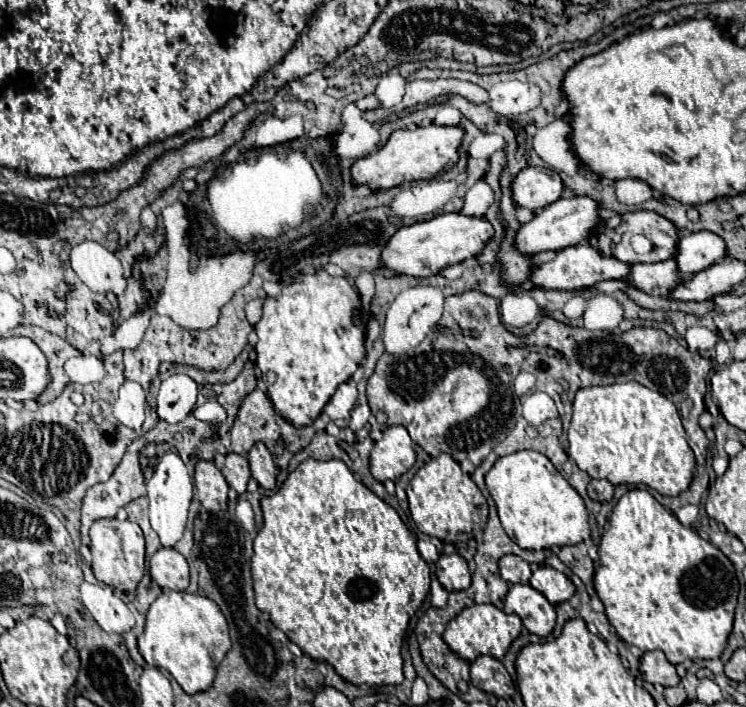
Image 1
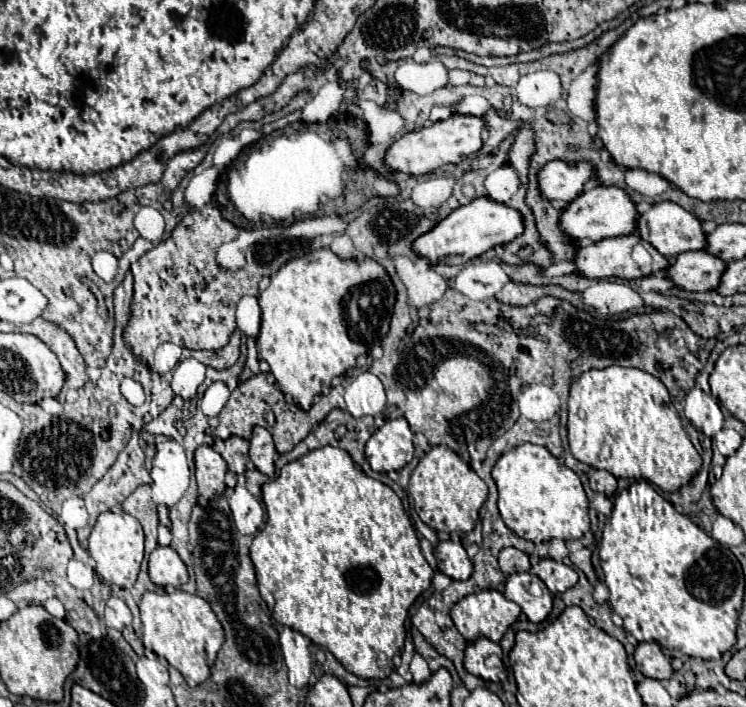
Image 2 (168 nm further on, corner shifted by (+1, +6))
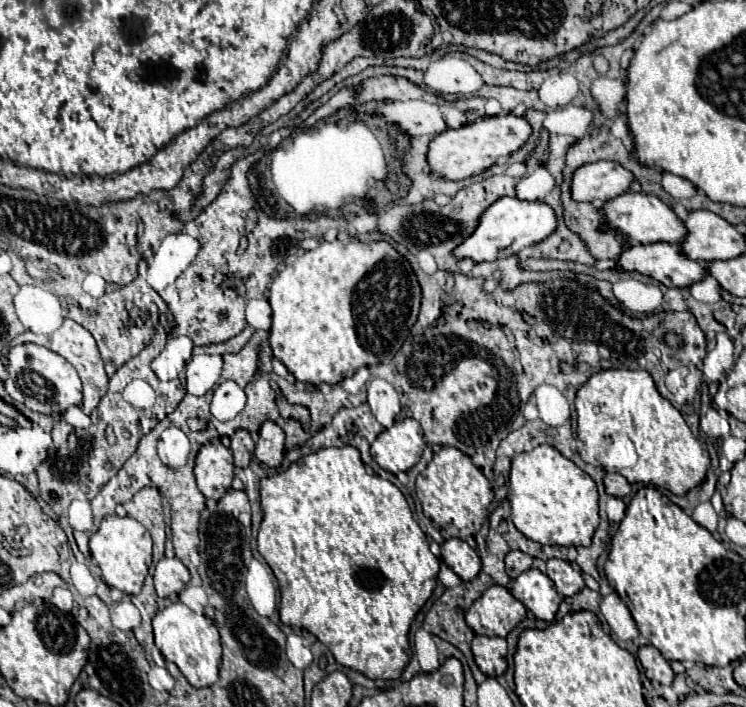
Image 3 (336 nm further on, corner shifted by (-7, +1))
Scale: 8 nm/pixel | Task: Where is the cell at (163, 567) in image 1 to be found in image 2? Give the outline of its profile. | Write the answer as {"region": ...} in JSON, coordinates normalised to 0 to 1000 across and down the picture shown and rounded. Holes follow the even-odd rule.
{"region":[[[209,774],[198,791],[198,810],[212,830],[241,830],[252,825],[252,808],[231,774]]]}

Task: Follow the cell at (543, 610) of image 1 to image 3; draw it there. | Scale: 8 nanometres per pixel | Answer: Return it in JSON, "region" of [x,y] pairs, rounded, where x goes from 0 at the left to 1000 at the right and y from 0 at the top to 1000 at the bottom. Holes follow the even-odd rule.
{"region":[[[718,803],[700,809],[689,823],[684,837],[694,846],[718,874],[740,880],[753,843],[745,837],[743,823]]]}

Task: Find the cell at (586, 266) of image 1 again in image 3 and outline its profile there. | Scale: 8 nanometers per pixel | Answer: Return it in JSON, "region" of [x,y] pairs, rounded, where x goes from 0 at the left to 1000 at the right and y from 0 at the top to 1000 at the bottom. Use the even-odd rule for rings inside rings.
{"region":[[[877,342],[877,345],[866,345],[866,348],[853,345],[847,351],[839,351],[826,365],[826,379],[834,385],[855,385],[861,390],[871,390],[874,396],[879,396],[882,402],[895,405],[895,407],[920,407],[946,390],[946,379],[938,371],[912,362],[909,345],[898,345],[898,342]]]}

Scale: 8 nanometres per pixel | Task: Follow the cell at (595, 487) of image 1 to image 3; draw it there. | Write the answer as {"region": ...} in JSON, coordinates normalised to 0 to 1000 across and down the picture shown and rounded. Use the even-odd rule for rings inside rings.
{"region":[[[812,670],[810,673],[810,690],[812,690],[812,699],[826,702],[826,704],[836,704],[845,699],[845,685],[831,670]]]}

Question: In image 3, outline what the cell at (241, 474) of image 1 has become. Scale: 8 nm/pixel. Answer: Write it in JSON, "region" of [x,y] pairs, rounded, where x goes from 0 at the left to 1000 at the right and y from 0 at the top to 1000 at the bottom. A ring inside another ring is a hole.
{"region":[[[319,608],[311,617],[311,631],[308,634],[311,634],[311,642],[314,642],[314,656],[319,662],[332,662],[338,645],[340,645],[340,625],[338,625],[335,614]]]}

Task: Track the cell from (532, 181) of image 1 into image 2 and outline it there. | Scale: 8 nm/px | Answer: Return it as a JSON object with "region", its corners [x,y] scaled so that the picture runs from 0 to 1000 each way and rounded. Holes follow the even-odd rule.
{"region":[[[737,228],[724,242],[724,270],[735,284],[769,284],[783,262],[799,250],[799,233],[791,228]]]}

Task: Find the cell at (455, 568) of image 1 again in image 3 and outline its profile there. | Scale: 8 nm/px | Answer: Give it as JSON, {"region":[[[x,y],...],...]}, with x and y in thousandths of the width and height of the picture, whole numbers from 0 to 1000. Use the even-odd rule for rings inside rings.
{"region":[[[606,761],[592,769],[592,792],[601,803],[606,803],[622,823],[630,823],[643,809],[643,789],[635,775],[630,775],[622,764]]]}

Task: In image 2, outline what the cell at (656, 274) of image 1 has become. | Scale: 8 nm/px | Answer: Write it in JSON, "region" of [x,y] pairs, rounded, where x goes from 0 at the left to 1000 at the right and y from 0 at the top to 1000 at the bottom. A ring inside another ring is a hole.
{"region":[[[925,355],[901,366],[893,392],[920,412],[952,412],[962,406],[973,372],[949,355]]]}

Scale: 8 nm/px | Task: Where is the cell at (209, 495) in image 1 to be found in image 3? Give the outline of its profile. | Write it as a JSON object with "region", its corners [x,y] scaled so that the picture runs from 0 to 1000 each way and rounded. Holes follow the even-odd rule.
{"region":[[[284,622],[282,628],[271,631],[263,645],[260,659],[265,693],[284,707],[295,707],[311,685],[314,676],[314,651],[308,634],[303,634],[295,622]]]}

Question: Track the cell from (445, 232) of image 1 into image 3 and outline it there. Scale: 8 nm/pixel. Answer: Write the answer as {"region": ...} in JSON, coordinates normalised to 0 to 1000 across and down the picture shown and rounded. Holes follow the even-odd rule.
{"region":[[[668,280],[660,291],[654,291],[641,308],[638,325],[606,354],[611,365],[630,365],[635,371],[662,371],[668,365],[689,362],[694,354],[713,348],[740,331],[745,322],[743,297],[727,286],[700,286],[694,280]]]}

